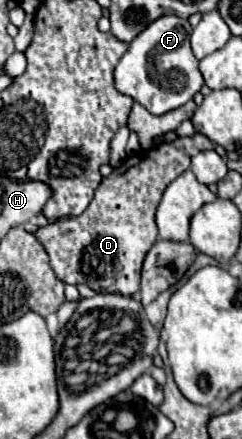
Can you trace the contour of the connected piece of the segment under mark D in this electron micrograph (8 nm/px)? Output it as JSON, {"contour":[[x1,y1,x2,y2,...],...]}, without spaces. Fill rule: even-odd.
{"contour":[[202,134,176,138,174,142,162,142,160,146,154,146,150,150,142,150,138,154,132,154,126,158,126,162,120,168,114,168,114,172,102,180,100,188,96,190,96,196,92,204,76,218,76,220,60,220,58,224,48,224,46,228,38,228,34,236,44,246,46,254,50,256,50,266,54,274,66,282,66,284,86,284,96,292,120,292,126,296,132,296,140,288,140,268,144,262,144,256,152,248,152,244,158,240,154,212,162,198,162,192,166,186,178,178,182,172,190,168,190,150,194,148,212,148,212,142,206,140],[124,272,124,284,118,284,118,278]]}

